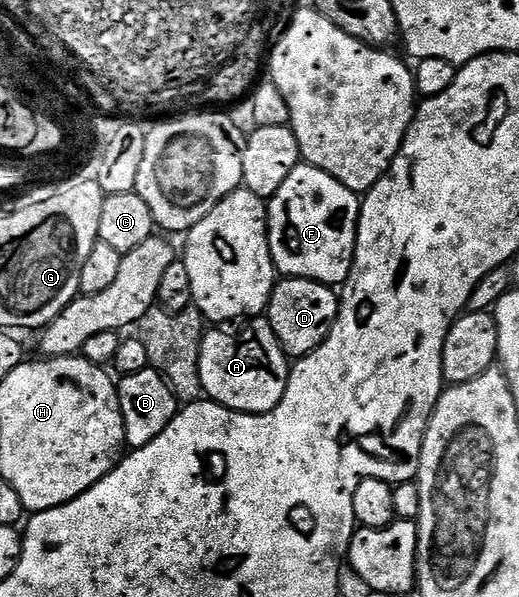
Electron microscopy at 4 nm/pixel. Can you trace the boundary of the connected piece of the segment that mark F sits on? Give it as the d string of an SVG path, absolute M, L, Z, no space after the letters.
M307 164L296 166L267 203L268 243L277 275L343 287L352 271L361 201L361 195L334 180L330 172Z

